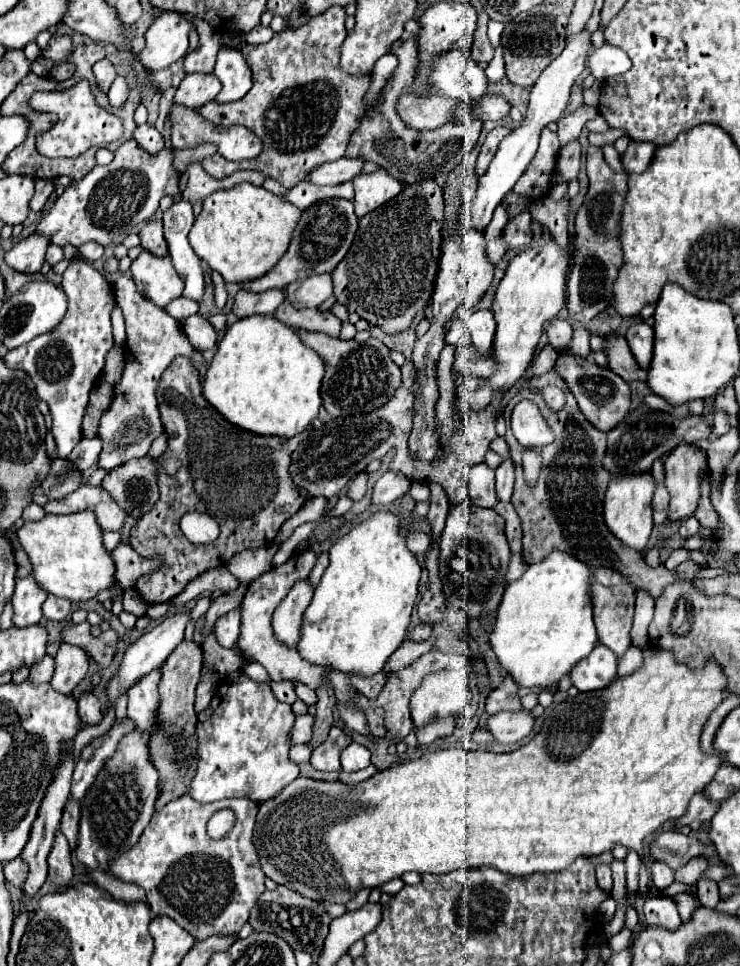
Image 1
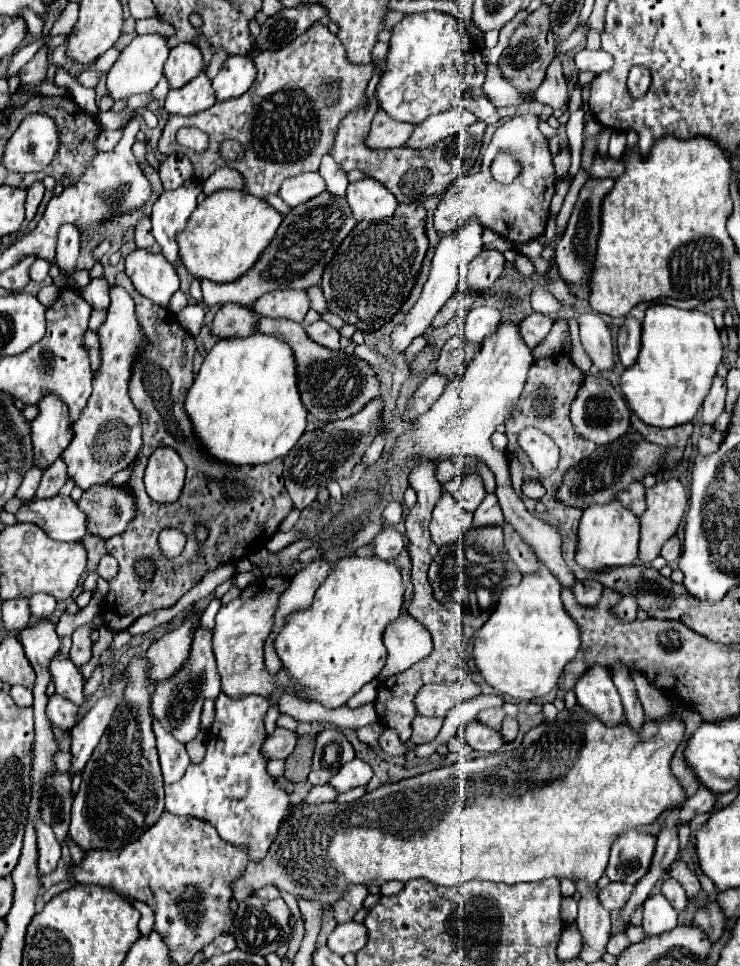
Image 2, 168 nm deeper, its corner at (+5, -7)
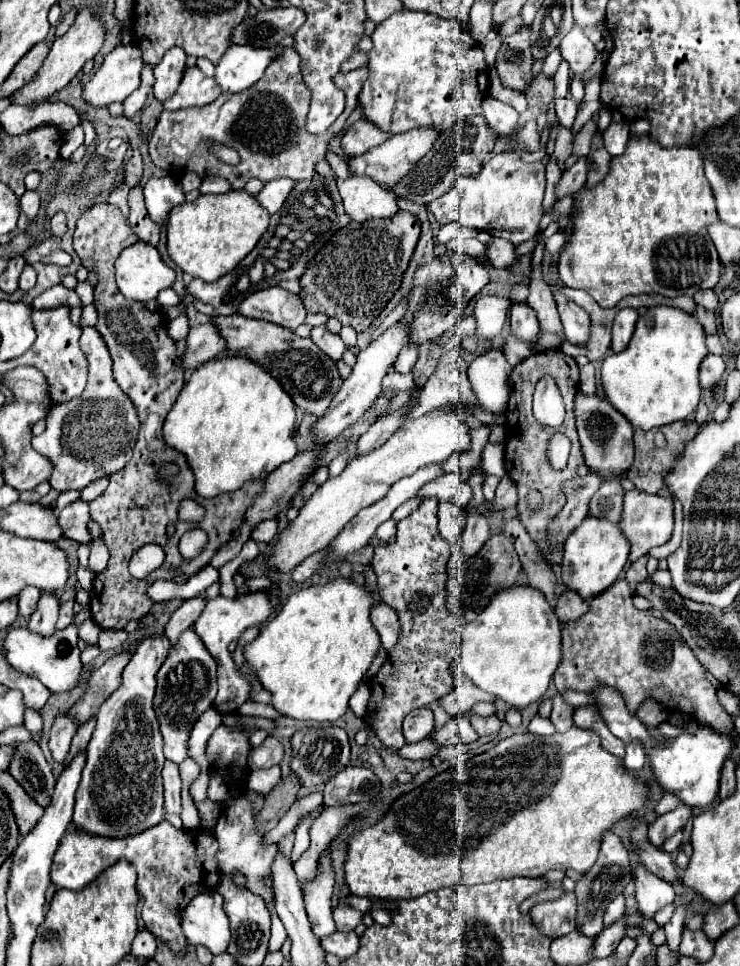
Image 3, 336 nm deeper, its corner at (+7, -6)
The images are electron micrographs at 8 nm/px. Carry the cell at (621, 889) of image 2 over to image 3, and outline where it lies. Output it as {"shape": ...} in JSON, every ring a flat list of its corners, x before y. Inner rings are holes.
{"shape":[[619,894,605,910,605,926,615,924,623,916,623,912,625,912,625,898,623,898,623,894]]}

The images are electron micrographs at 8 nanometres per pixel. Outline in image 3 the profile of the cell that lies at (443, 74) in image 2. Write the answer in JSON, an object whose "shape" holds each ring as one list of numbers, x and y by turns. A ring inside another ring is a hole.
{"shape":[[401,10,377,24,371,34,373,48,367,52,367,70,369,76,363,82,359,92,359,106,363,110,363,120,375,124,387,134,403,134,413,128,433,128,439,134,451,128,455,122,477,112,481,114,481,102,487,96,489,76,483,50,467,32,459,20,441,18,429,12,411,12]]}

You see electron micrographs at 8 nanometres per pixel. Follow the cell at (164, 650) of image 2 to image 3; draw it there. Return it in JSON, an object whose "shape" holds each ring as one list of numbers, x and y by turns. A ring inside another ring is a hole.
{"shape":[[215,582,215,584,211,586,211,590,205,590,205,592,199,594,197,598,185,600,185,602,181,604,181,608,177,608,177,612,171,616,169,624,165,626,165,634,169,636,171,644,199,618,199,612,203,612,207,600,219,596,219,586,221,586,221,582],[209,592,211,592,211,596,209,596]]}

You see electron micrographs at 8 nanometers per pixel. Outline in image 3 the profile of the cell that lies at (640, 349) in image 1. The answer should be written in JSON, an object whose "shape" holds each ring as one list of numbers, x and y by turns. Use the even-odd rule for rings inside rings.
{"shape":[[623,308,621,312,617,312,615,322,613,322,613,352,621,352,623,348,627,348,631,336,633,336,633,328,637,324,637,310,635,308]]}

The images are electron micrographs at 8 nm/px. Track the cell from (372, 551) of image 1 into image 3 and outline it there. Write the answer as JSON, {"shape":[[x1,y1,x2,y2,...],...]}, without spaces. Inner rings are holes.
{"shape":[[347,578,309,586,291,594,277,616,243,648,249,668,261,686,271,692,271,704,281,716,307,722,333,722,345,714,351,694,381,646,369,622,373,606,375,600,367,588,359,588]]}

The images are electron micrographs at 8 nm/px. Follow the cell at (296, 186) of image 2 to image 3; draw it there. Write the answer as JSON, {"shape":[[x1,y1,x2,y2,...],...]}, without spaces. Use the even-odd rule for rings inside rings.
{"shape":[[271,180,271,182,265,182,263,190,255,196,255,200,269,212,269,214,275,214,281,206,283,206,283,200,287,198,287,192,291,192,291,184,295,184,293,180]]}

